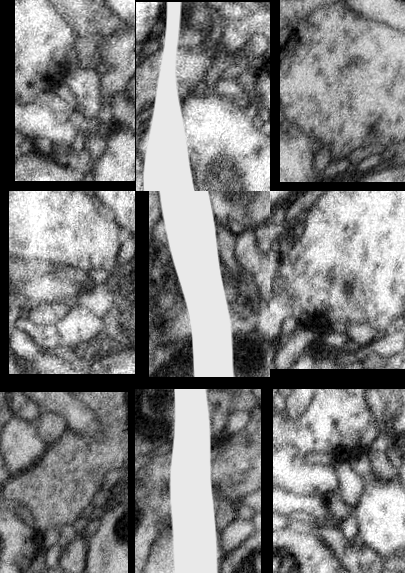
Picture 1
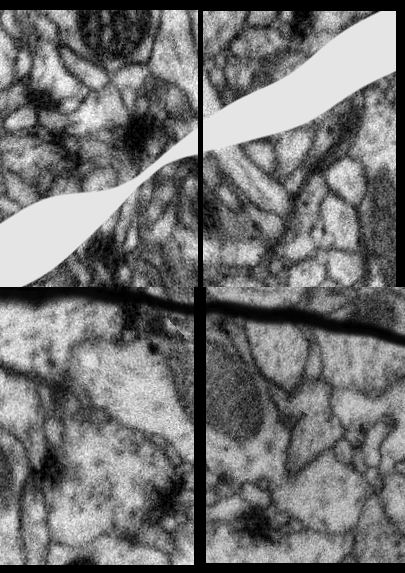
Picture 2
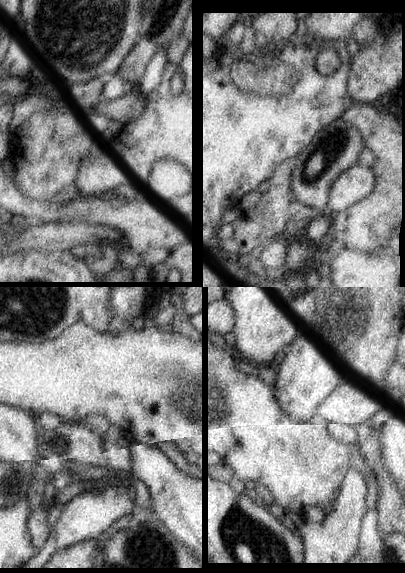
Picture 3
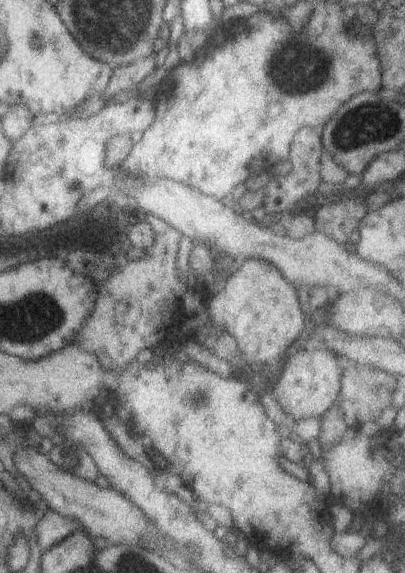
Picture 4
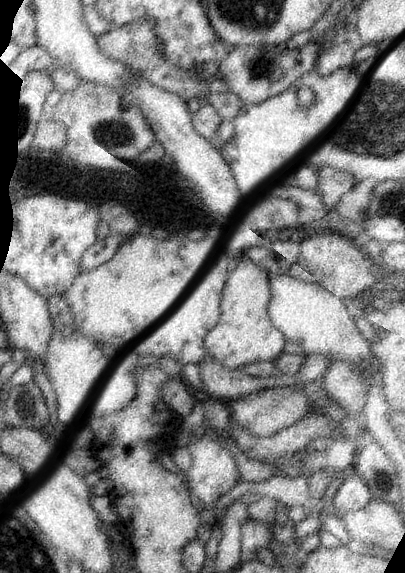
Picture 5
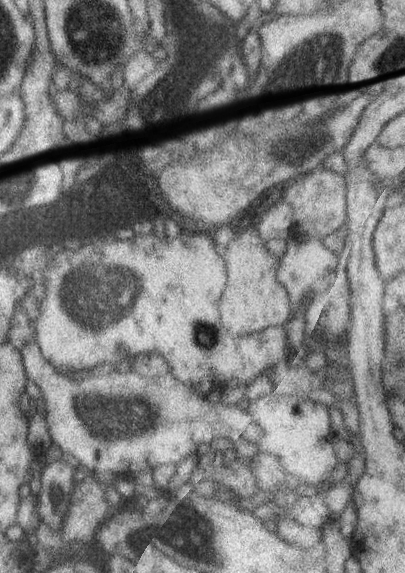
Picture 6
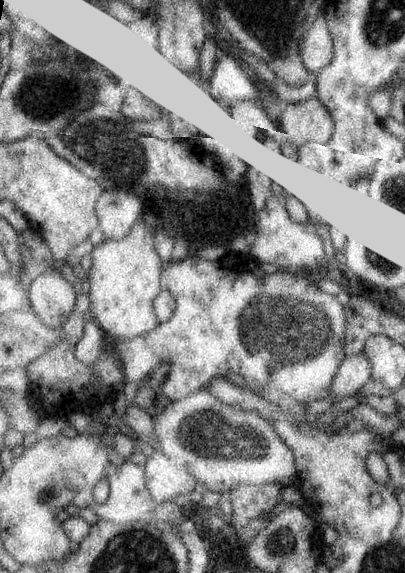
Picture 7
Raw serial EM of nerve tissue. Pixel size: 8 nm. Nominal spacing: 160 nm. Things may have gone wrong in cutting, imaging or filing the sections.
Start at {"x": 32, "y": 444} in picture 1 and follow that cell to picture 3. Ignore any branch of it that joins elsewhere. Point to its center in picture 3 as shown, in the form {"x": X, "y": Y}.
{"x": 353, "y": 186}

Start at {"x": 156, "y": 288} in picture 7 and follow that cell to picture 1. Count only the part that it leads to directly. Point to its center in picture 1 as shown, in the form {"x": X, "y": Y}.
{"x": 129, "y": 172}

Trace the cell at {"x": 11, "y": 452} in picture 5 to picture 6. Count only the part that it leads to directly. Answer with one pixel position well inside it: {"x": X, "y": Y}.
{"x": 218, "y": 540}

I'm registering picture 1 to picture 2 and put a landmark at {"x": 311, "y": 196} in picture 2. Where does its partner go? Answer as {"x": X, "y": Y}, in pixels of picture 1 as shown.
{"x": 55, "y": 422}

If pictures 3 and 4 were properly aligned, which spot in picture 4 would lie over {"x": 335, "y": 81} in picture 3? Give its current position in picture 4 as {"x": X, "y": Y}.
{"x": 361, "y": 57}

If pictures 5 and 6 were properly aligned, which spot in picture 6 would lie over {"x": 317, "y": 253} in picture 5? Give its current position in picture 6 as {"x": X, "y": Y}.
{"x": 308, "y": 201}

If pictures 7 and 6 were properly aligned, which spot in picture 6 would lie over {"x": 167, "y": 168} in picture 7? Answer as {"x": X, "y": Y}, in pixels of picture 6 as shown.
{"x": 229, "y": 153}

